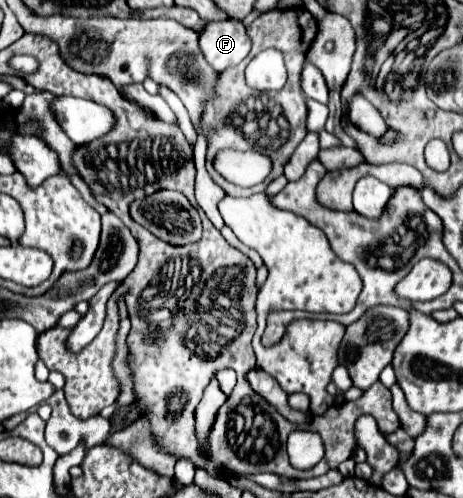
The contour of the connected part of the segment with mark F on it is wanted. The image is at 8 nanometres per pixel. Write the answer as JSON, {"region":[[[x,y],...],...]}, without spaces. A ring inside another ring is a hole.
{"region":[[[238,20],[208,22],[200,32],[198,44],[206,62],[218,72],[240,64],[250,52],[250,38]]]}

